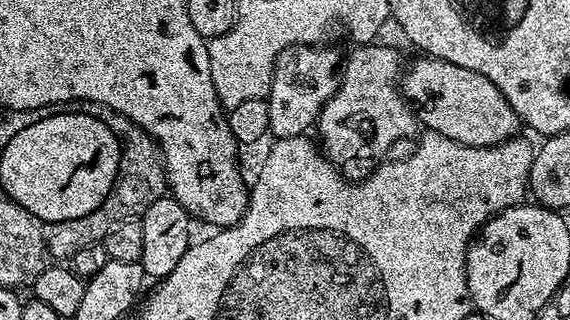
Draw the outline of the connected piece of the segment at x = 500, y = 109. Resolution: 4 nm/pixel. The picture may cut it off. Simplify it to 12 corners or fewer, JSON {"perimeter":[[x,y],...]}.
{"perimeter":[[406,64],[401,90],[428,132],[466,147],[520,134],[519,114],[481,73]]}

